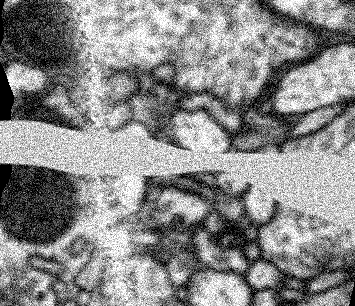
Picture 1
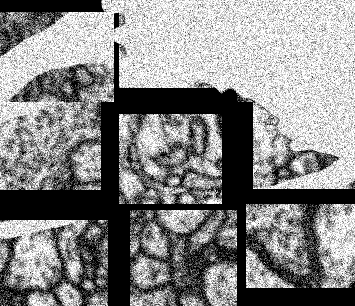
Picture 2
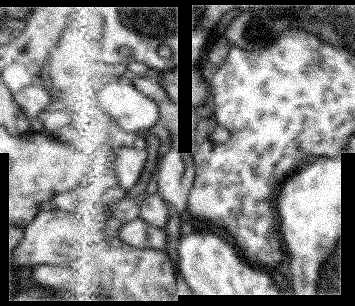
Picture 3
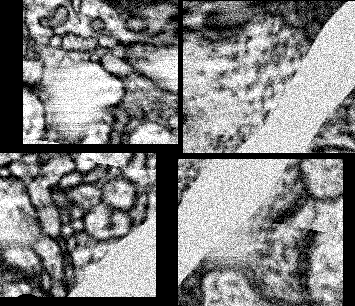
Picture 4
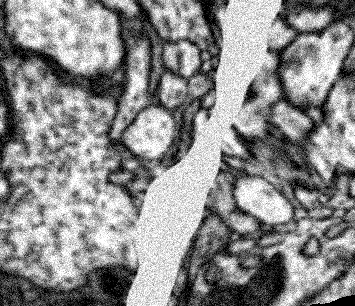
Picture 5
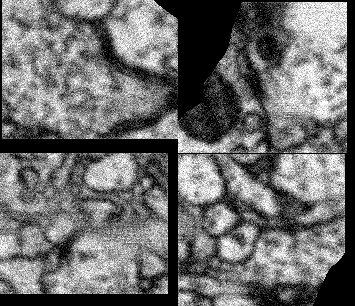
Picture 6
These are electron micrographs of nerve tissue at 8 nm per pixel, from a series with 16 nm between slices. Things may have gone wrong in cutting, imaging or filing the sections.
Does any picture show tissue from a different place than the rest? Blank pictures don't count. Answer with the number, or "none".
none

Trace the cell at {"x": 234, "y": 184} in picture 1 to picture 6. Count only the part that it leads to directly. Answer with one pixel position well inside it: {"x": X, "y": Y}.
{"x": 218, "y": 220}

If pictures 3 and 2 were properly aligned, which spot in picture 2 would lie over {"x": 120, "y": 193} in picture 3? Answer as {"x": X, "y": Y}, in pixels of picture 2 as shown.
{"x": 99, "y": 230}

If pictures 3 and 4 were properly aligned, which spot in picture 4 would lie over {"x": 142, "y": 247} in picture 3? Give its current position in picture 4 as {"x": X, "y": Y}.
{"x": 107, "y": 236}

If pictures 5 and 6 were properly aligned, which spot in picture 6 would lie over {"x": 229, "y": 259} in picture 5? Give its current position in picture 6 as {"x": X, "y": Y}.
{"x": 254, "y": 142}

